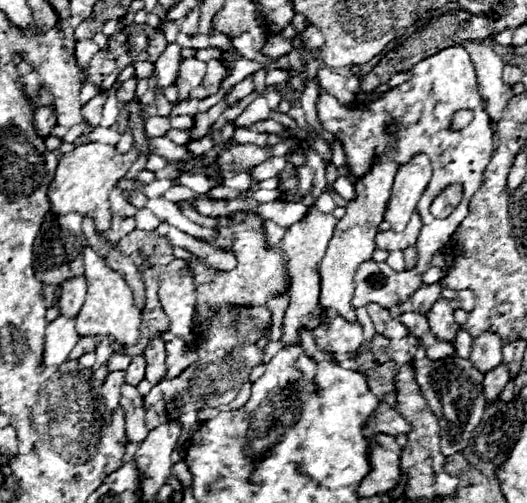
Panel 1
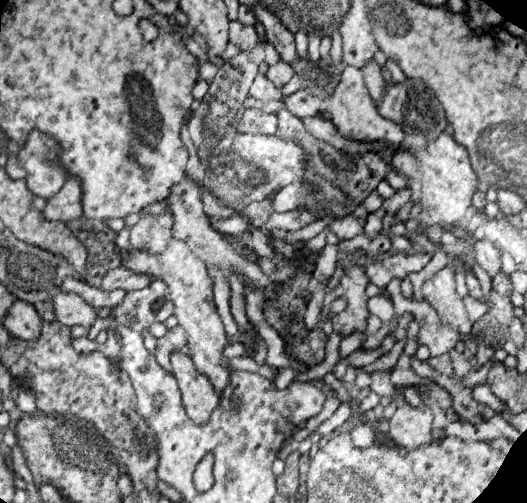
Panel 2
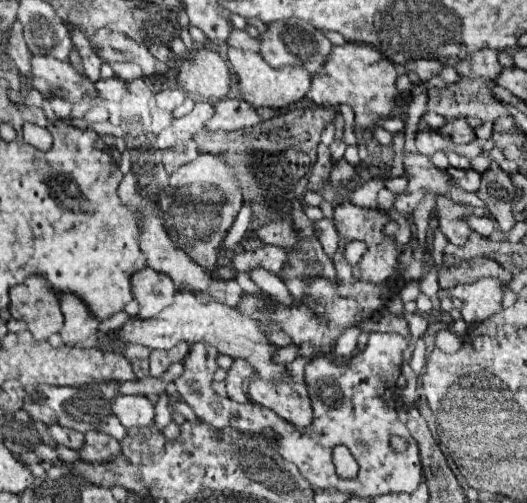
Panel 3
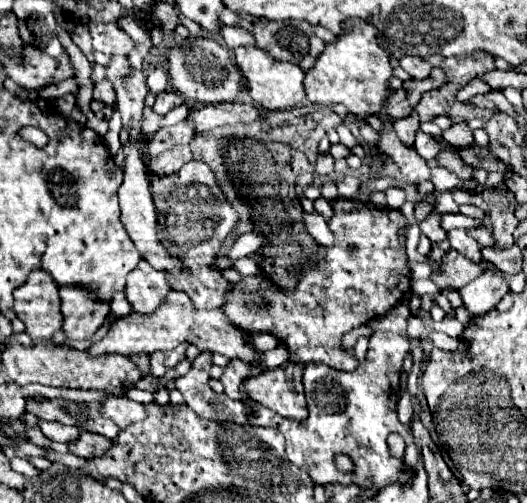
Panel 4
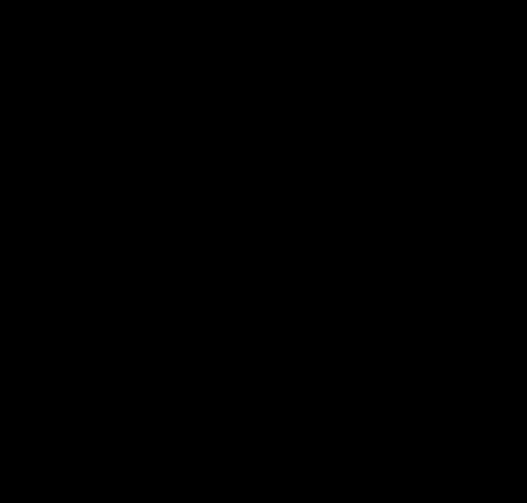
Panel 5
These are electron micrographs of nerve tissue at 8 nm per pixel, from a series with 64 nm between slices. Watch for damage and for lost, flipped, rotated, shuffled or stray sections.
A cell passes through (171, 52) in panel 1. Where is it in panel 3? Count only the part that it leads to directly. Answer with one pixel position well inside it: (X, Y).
(423, 174)

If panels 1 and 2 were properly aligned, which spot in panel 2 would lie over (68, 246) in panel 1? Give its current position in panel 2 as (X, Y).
(414, 127)

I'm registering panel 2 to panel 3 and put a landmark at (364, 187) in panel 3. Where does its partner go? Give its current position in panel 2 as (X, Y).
(383, 258)

